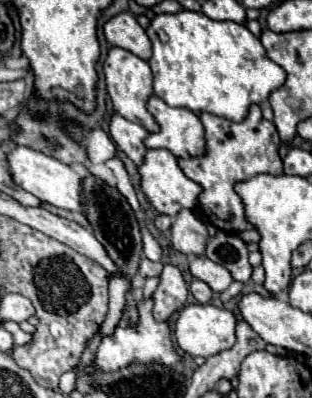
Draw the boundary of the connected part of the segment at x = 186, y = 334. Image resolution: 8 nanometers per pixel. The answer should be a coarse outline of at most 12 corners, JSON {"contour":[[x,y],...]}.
{"contour":[[189,304],[177,316],[183,352],[207,358],[235,344],[235,314]]}

